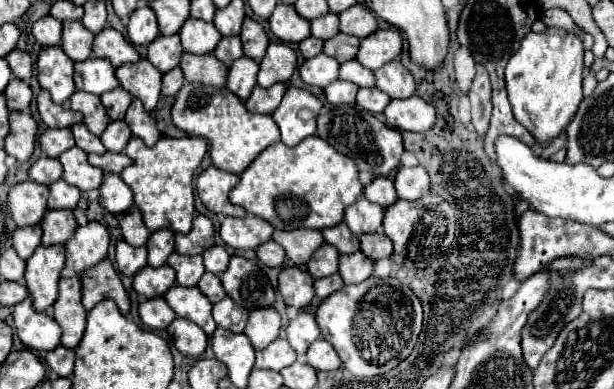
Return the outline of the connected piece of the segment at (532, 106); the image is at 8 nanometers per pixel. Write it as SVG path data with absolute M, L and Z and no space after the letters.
M548 28L542 34L530 32L520 50L506 64L506 90L516 120L534 134L540 148L546 148L572 122L582 102L582 40L560 28Z

